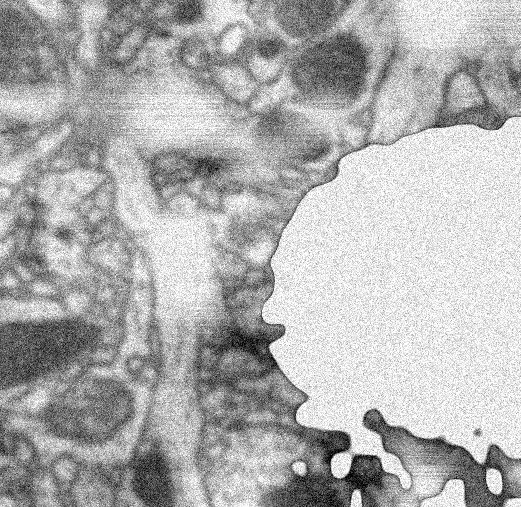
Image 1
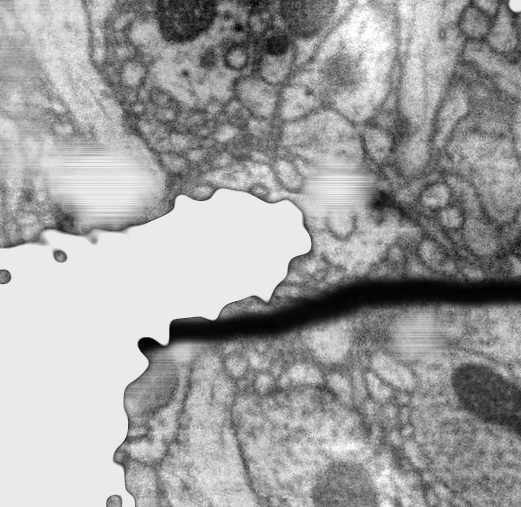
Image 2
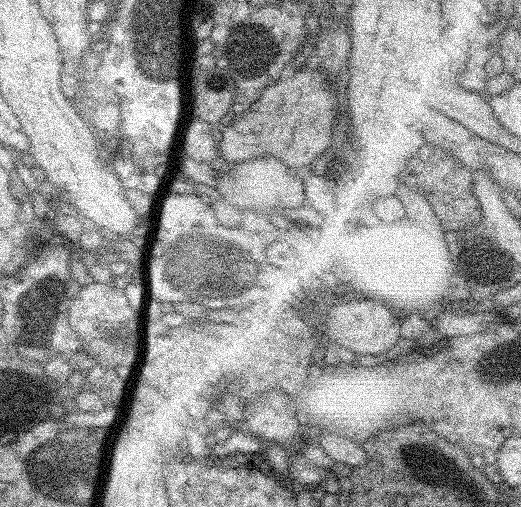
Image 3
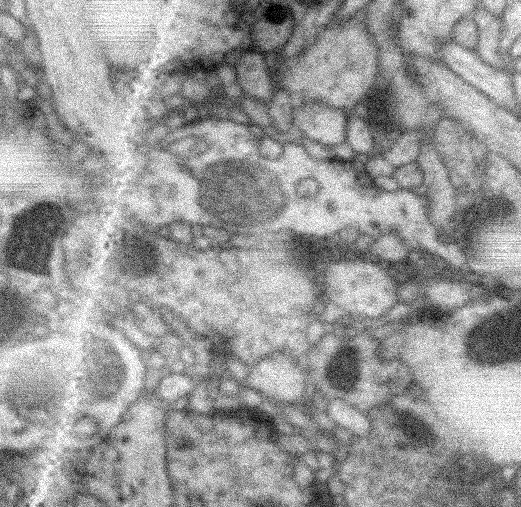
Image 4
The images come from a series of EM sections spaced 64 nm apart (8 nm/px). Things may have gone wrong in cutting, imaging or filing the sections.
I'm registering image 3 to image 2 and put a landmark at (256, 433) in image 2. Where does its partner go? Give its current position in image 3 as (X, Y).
(188, 490)

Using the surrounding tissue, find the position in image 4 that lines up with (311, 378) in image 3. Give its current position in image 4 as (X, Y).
(313, 335)

